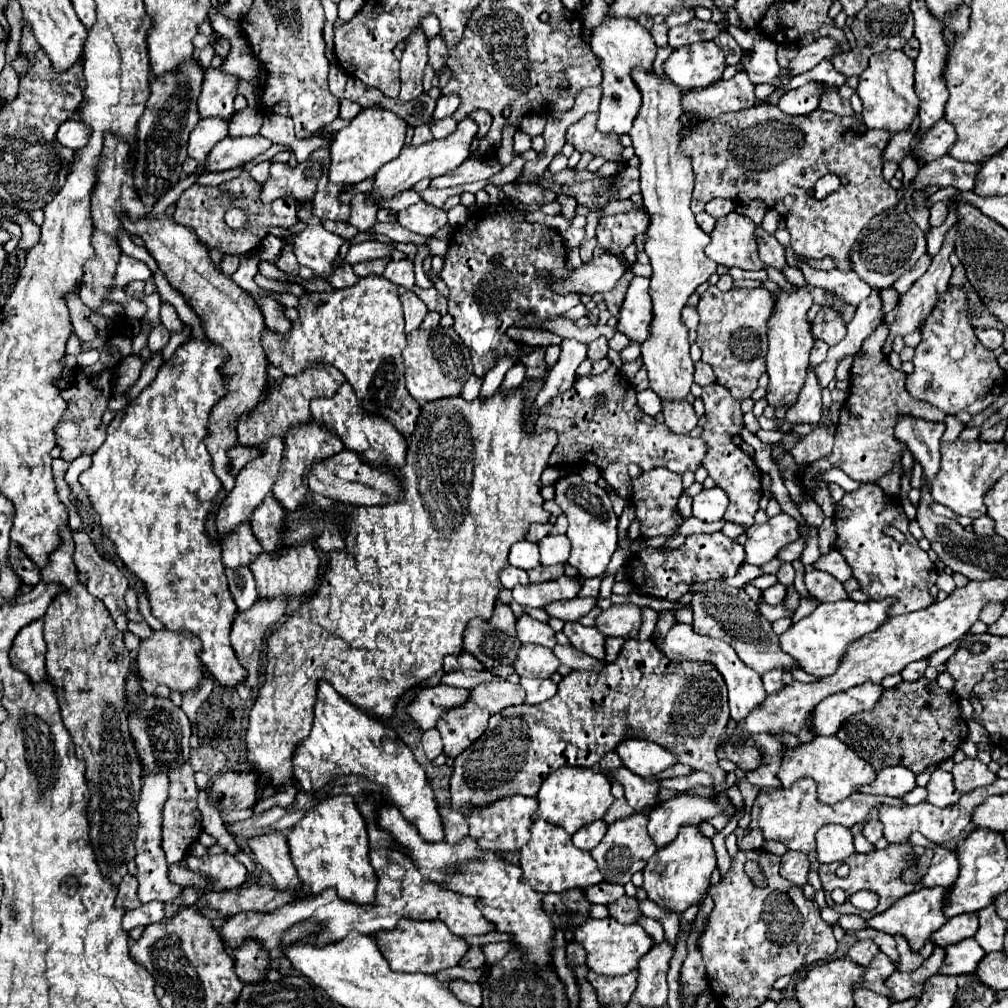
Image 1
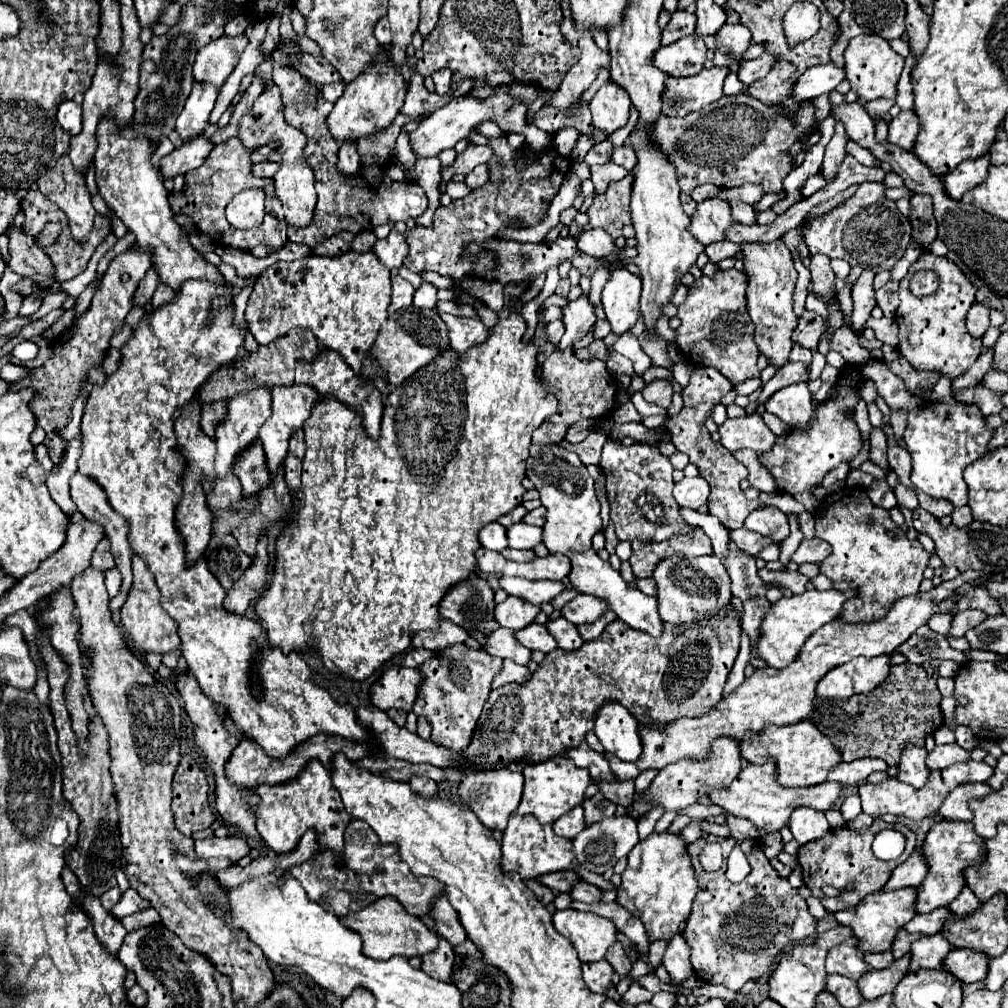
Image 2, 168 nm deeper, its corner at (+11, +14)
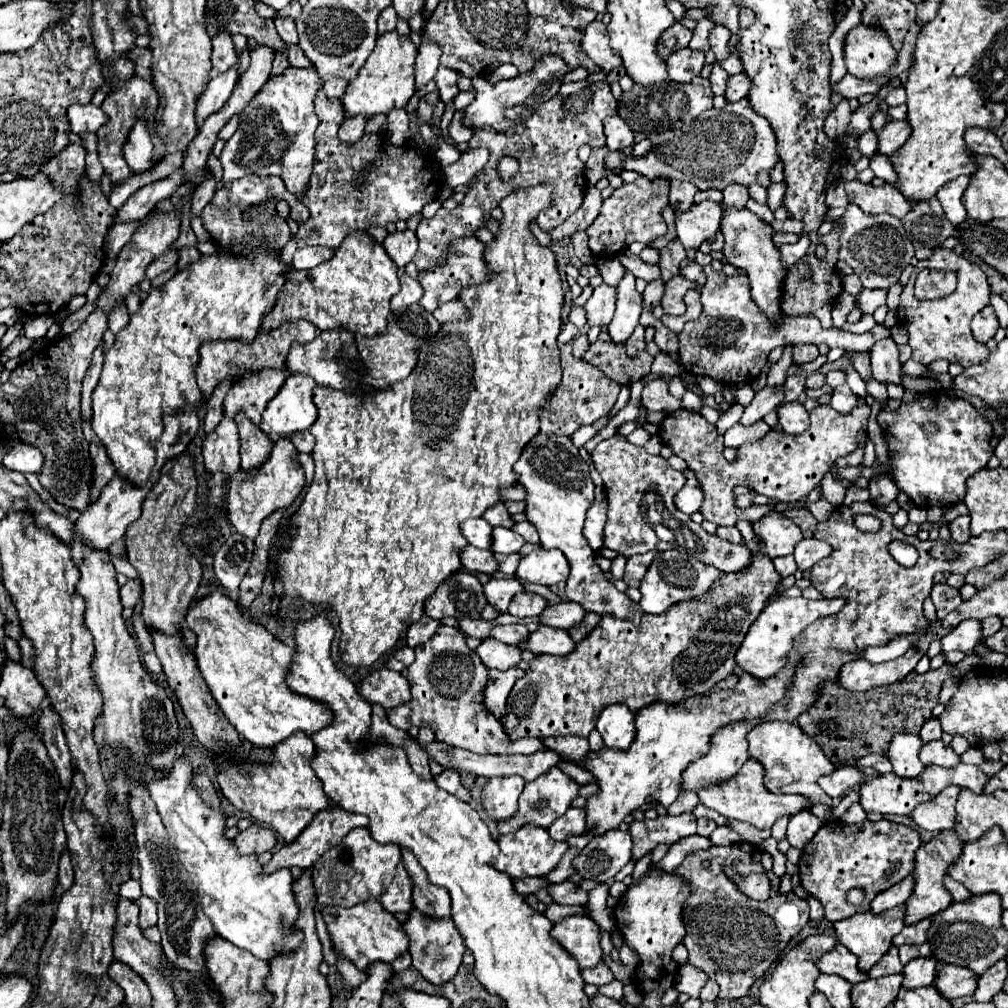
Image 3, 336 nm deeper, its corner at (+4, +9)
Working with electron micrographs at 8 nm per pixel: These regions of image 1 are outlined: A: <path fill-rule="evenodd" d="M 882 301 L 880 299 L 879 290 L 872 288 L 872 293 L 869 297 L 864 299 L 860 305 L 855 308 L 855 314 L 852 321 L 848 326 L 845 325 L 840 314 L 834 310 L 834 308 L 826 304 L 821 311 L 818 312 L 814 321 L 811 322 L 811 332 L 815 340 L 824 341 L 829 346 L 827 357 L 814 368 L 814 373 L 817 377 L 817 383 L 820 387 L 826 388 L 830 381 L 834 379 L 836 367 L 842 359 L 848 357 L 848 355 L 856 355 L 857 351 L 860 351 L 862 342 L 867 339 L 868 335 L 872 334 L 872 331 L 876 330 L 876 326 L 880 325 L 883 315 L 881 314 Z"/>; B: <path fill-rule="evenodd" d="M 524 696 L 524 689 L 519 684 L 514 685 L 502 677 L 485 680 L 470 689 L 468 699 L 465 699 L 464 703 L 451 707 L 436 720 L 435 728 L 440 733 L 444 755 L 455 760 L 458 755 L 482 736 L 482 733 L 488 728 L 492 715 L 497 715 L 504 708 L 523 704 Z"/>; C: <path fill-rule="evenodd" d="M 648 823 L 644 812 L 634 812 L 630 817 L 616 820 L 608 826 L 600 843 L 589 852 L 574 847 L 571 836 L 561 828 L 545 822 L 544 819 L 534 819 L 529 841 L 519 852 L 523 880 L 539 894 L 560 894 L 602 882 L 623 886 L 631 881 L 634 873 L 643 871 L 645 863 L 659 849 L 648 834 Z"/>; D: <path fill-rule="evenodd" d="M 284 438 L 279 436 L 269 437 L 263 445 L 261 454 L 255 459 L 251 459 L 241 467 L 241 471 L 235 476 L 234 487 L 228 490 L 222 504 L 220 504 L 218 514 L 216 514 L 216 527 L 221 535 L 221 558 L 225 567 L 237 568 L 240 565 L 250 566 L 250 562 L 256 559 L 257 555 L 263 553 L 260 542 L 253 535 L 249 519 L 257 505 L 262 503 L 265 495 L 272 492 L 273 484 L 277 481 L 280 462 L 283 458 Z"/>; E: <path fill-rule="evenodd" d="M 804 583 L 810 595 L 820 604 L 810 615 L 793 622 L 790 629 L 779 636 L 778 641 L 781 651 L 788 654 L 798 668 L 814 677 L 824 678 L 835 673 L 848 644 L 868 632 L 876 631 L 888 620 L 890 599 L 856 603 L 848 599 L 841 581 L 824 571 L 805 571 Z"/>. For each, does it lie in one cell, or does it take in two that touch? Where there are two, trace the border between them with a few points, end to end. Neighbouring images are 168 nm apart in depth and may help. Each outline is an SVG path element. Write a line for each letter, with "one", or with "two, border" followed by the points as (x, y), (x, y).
A: two, border (847, 326), (841, 339), (829, 346)
B: one
C: two, border (589, 852), (601, 872), (603, 881)
D: two, border (248, 521), (243, 520), (233, 530), (221, 536)
E: two, border (847, 598), (834, 602), (820, 603)

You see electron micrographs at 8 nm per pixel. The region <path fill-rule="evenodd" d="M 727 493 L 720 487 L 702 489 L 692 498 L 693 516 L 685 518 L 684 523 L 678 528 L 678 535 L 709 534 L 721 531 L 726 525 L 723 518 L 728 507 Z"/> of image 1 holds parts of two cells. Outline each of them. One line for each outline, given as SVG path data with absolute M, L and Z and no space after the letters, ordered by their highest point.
M720 487L704 488L692 498L693 516L706 523L720 521L723 519L728 503L727 493Z
M694 516L685 518L684 523L678 528L678 535L686 535L687 537L692 534L709 534L717 533L721 531L724 525L726 525L725 519L720 519L720 521L715 521L713 523L706 523L705 521L700 521Z

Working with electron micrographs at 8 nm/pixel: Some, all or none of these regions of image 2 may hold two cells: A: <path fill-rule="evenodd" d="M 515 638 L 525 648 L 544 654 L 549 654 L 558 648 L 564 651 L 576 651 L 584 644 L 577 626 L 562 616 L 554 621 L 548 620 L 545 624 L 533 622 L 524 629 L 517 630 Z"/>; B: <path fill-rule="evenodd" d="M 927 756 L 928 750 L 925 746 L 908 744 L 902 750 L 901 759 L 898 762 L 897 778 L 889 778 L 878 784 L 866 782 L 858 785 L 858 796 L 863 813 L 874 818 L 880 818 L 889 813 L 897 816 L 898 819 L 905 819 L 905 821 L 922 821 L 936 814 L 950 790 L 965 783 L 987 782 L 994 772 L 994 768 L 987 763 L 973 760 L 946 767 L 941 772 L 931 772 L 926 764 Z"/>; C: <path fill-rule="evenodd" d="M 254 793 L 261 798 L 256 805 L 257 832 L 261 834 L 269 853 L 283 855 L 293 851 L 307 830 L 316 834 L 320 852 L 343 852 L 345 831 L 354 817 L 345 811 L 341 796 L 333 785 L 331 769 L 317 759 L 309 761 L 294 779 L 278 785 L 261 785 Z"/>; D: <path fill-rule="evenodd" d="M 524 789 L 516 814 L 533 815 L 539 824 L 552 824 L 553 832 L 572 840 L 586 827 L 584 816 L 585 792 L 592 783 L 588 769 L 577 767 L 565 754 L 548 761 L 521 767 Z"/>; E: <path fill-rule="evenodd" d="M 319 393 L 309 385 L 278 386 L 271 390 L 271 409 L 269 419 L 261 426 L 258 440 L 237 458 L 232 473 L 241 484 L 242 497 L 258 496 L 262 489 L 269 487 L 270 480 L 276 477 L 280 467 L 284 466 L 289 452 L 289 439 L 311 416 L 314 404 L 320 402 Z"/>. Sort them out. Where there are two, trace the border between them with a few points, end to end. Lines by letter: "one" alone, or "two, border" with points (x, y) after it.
A: two, border (545, 624), (551, 636), (558, 647)
B: two, border (932, 772), (921, 788), (915, 788), (911, 784), (895, 778)
C: one
D: two, border (581, 805), (579, 804), (565, 812), (552, 824)
E: two, border (259, 439), (265, 457), (265, 466), (271, 478)

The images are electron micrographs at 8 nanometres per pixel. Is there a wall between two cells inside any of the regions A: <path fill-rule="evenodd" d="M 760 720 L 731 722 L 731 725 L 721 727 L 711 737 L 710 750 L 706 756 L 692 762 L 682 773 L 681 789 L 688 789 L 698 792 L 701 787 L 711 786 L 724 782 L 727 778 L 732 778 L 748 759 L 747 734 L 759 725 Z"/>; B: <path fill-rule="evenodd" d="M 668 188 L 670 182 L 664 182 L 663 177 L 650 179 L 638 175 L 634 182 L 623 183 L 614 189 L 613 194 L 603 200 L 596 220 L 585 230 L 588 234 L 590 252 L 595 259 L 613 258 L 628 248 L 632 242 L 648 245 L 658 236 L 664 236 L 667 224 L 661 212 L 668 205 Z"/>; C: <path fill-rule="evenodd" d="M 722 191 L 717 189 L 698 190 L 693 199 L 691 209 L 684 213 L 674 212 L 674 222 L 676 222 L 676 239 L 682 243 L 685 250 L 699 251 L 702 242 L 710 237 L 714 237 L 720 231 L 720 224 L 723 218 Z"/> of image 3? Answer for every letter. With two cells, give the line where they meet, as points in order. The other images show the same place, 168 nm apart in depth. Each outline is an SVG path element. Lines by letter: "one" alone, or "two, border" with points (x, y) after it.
A: one
B: one
C: two, border (693, 203), (706, 199), (720, 204)

